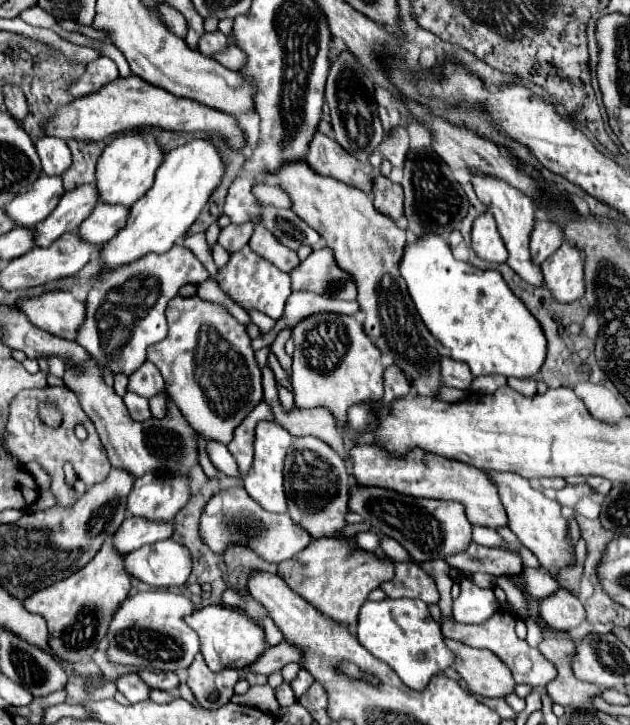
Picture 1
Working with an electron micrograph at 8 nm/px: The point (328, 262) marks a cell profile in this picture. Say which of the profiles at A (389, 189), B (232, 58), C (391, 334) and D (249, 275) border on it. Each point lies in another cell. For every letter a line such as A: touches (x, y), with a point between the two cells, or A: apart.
A: apart
B: apart
C: touches (342, 269)
D: touches (290, 282)

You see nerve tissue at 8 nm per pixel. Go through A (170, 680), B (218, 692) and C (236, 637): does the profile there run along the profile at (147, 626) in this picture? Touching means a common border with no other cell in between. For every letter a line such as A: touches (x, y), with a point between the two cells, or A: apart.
A: touches (158, 670)
B: touches (192, 662)
C: touches (193, 629)

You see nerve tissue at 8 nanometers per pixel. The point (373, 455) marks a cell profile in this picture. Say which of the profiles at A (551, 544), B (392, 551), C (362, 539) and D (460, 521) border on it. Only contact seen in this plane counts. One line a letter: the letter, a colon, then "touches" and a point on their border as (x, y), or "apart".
A: touches (500, 497)
B: apart
C: apart
D: touches (420, 497)

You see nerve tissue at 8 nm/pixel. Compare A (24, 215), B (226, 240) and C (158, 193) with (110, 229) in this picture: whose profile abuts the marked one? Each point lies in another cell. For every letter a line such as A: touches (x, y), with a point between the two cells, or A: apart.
A: apart
B: apart
C: touches (120, 230)

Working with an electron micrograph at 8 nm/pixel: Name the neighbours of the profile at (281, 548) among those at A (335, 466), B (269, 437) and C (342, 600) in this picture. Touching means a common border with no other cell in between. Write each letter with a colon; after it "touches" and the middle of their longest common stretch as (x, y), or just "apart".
A: touches (299, 525)
B: touches (259, 503)
C: touches (296, 554)

